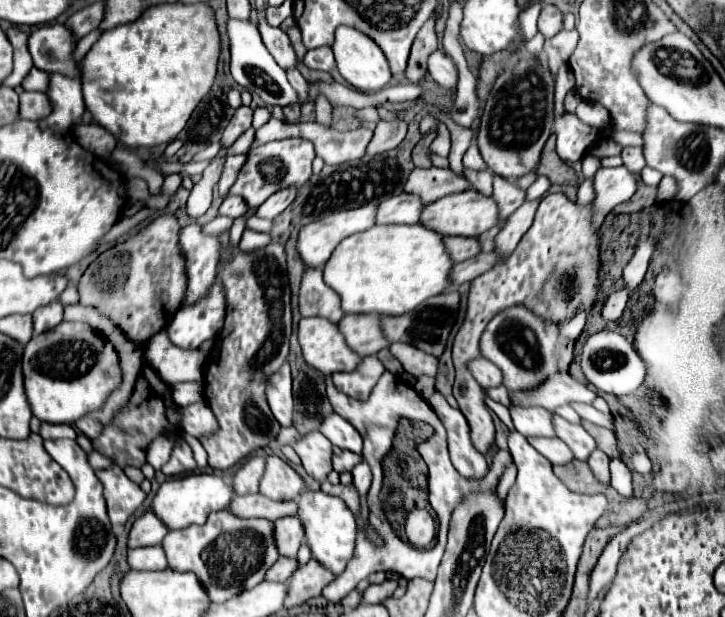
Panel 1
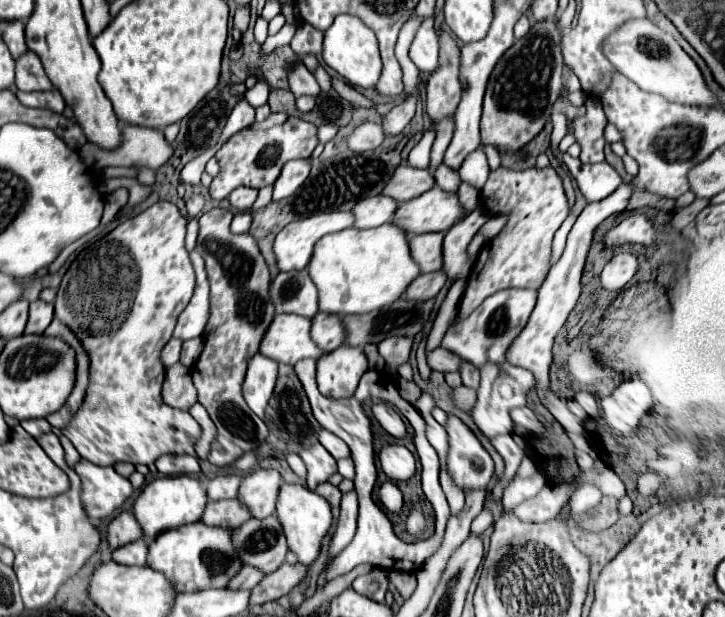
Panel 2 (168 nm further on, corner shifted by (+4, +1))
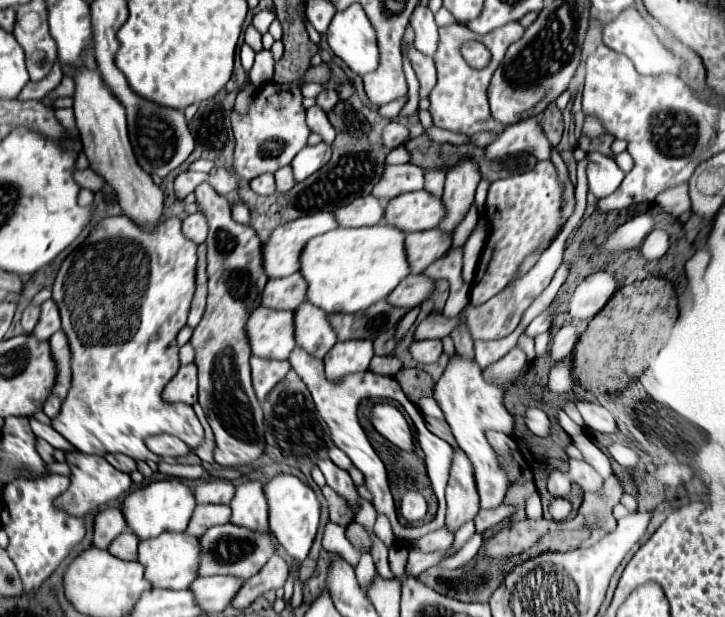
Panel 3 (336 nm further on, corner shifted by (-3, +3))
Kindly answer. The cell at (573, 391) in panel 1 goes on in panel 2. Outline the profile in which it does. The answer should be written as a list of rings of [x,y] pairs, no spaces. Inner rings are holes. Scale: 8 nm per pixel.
[[[488,364],[486,368],[480,368],[480,388],[478,388],[478,402],[472,408],[474,422],[478,428],[488,436],[494,438],[498,434],[512,434],[512,418],[510,410],[518,406],[526,406],[526,396],[530,390],[536,388],[536,378],[530,370],[514,366],[514,364]]]

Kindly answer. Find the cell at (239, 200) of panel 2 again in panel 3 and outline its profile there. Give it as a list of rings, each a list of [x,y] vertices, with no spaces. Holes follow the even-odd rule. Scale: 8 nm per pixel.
[[[261,174],[259,178],[253,178],[251,182],[251,188],[257,192],[257,194],[273,194],[275,192],[275,176],[273,174]]]

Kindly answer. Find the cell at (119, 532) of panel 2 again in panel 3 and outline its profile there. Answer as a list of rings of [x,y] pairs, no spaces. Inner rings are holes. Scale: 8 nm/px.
[[[105,508],[95,516],[93,546],[107,550],[109,542],[113,542],[113,538],[117,538],[117,534],[121,534],[125,530],[127,530],[127,524],[125,524],[121,510],[119,508]]]

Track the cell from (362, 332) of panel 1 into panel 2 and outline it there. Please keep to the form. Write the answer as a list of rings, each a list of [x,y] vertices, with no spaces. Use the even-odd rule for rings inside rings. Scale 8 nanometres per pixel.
[[[320,312],[312,320],[312,336],[314,336],[316,344],[326,352],[340,348],[348,340],[342,318],[336,314],[326,314],[326,312]]]

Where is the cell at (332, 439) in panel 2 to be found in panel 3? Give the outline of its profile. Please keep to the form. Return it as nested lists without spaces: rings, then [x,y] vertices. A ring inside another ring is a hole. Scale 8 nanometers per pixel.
[[[331,446],[331,448],[329,448],[329,458],[331,458],[331,462],[333,462],[335,466],[339,466],[341,470],[349,470],[349,468],[353,466],[353,462],[349,460],[349,456],[347,456],[343,450],[339,450],[337,446]]]

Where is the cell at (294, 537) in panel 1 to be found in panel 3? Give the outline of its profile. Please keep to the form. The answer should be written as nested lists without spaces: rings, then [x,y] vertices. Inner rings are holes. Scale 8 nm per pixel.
[[[221,524],[221,526],[211,526],[203,536],[199,536],[199,546],[201,546],[201,560],[197,574],[199,576],[235,576],[241,580],[251,578],[261,570],[261,566],[269,560],[269,556],[275,556],[275,546],[273,538],[269,534],[253,534],[251,530],[245,530],[241,526],[233,524]]]

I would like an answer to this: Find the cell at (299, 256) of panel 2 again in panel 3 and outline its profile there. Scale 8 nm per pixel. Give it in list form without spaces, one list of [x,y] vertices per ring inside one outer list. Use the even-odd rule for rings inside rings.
[[[331,212],[301,216],[277,226],[261,248],[261,260],[269,278],[285,278],[299,272],[299,256],[309,238],[337,228]]]

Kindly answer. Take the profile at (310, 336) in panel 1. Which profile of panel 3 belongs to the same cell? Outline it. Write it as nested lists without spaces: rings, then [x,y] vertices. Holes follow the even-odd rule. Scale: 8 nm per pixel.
[[[255,308],[245,324],[245,332],[253,356],[287,360],[295,346],[293,314],[287,310]]]

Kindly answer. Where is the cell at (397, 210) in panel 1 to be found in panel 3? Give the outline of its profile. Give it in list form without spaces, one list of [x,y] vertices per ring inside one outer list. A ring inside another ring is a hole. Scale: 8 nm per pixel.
[[[363,196],[337,208],[335,220],[341,228],[361,228],[361,226],[375,226],[385,212],[385,204],[379,198]]]

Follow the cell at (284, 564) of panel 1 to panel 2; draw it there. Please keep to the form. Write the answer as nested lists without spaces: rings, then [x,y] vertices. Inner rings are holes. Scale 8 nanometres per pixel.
[[[246,566],[242,568],[242,572],[238,572],[238,576],[234,576],[234,584],[230,584],[230,588],[242,588],[242,590],[252,590],[254,586],[258,586],[262,582],[266,574],[254,566]]]

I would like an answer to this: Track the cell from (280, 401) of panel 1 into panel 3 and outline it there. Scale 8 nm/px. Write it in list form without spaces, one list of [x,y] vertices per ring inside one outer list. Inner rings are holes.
[[[251,358],[251,370],[253,370],[253,388],[257,392],[257,398],[263,402],[265,396],[273,390],[277,382],[281,382],[289,372],[287,360],[269,360],[269,358]]]

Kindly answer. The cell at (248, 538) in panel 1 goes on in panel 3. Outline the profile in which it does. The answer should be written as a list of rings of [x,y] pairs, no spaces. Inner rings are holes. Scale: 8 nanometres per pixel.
[[[161,534],[157,538],[147,538],[139,542],[137,562],[145,566],[145,580],[153,588],[169,588],[169,590],[185,590],[197,578],[197,562],[199,562],[199,538],[189,538],[189,534]]]

